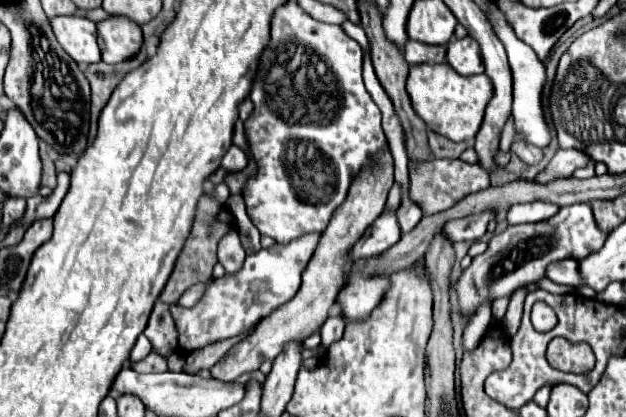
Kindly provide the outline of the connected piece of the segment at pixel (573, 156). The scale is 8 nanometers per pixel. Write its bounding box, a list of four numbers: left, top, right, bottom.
[535,150,589,184]

